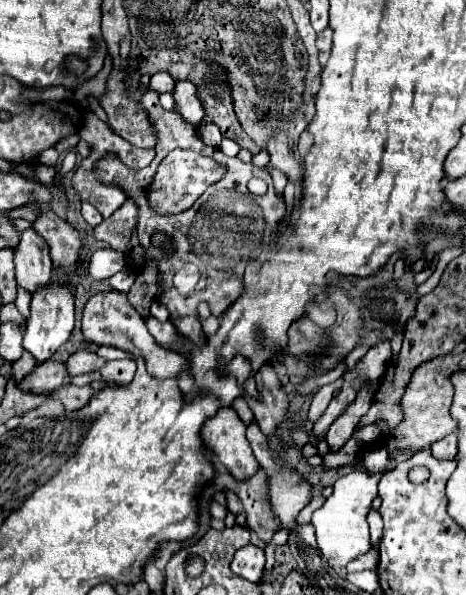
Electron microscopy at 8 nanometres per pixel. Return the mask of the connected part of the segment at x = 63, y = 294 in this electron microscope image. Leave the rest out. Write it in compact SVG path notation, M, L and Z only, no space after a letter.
M47 284L47 292L39 292L39 296L31 300L31 316L25 326L23 350L27 350L35 358L35 364L43 364L45 360L49 360L57 352L57 348L69 340L75 324L73 300L75 290L69 284Z

